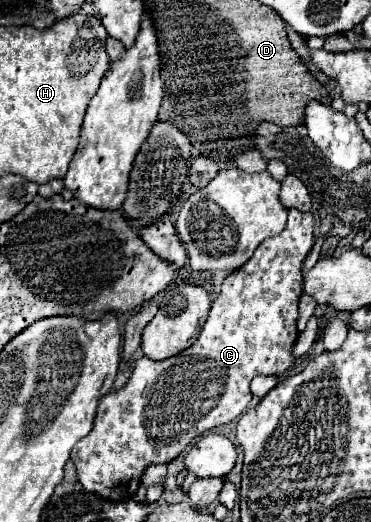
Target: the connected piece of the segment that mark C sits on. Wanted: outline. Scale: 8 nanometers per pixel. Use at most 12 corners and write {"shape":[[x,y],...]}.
{"shape":[[314,216],[224,278],[192,348],[136,360],[72,448],[78,480],[136,494],[148,464],[294,364]]}

